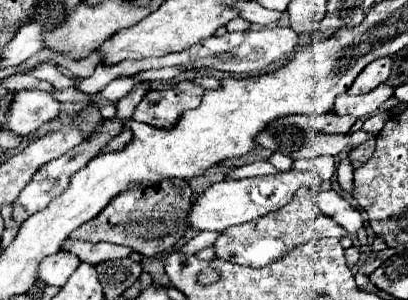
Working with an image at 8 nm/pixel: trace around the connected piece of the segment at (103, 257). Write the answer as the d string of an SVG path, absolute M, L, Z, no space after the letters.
M67 239L63 245L65 251L75 253L81 261L87 263L101 263L101 261L111 261L111 259L123 259L133 253L129 247L119 247L111 243L87 243L87 241L71 241Z

